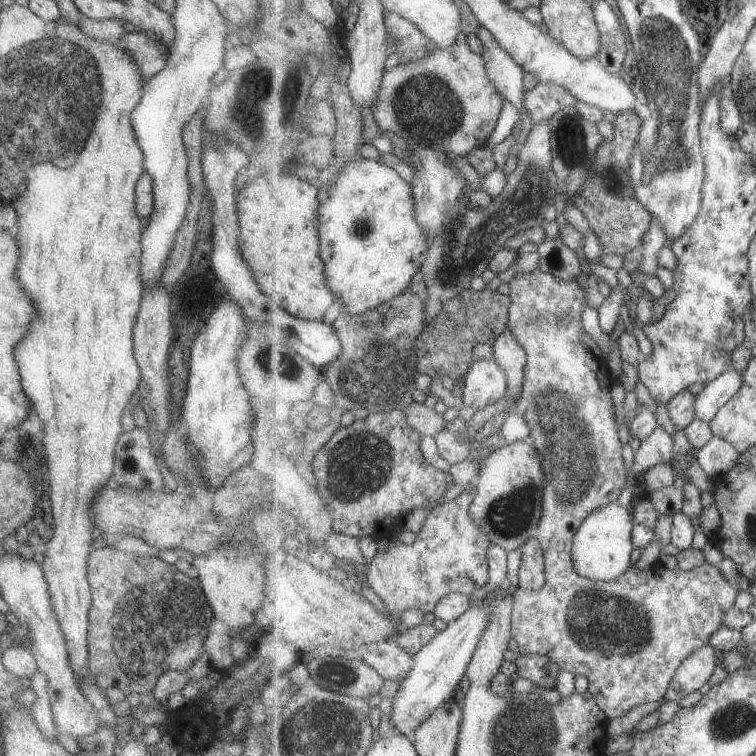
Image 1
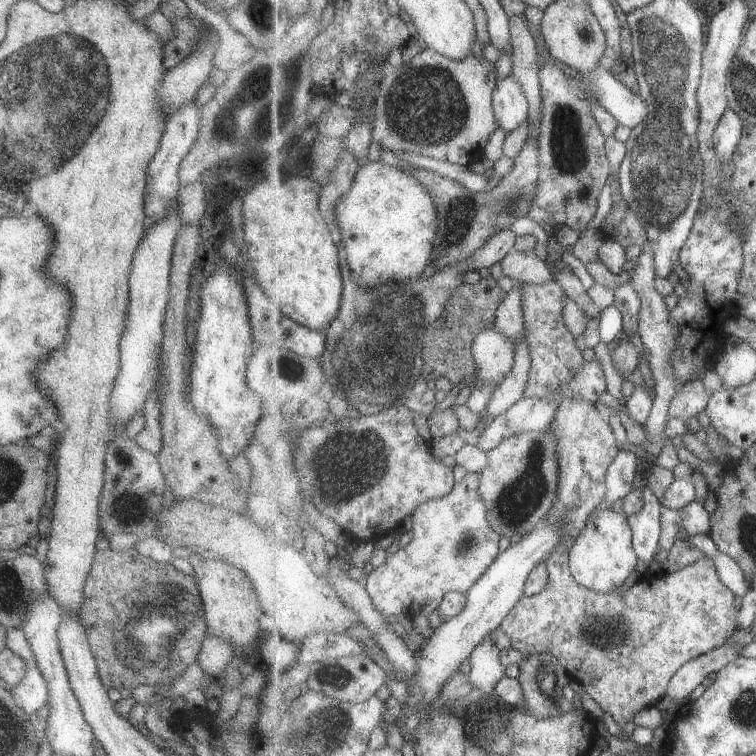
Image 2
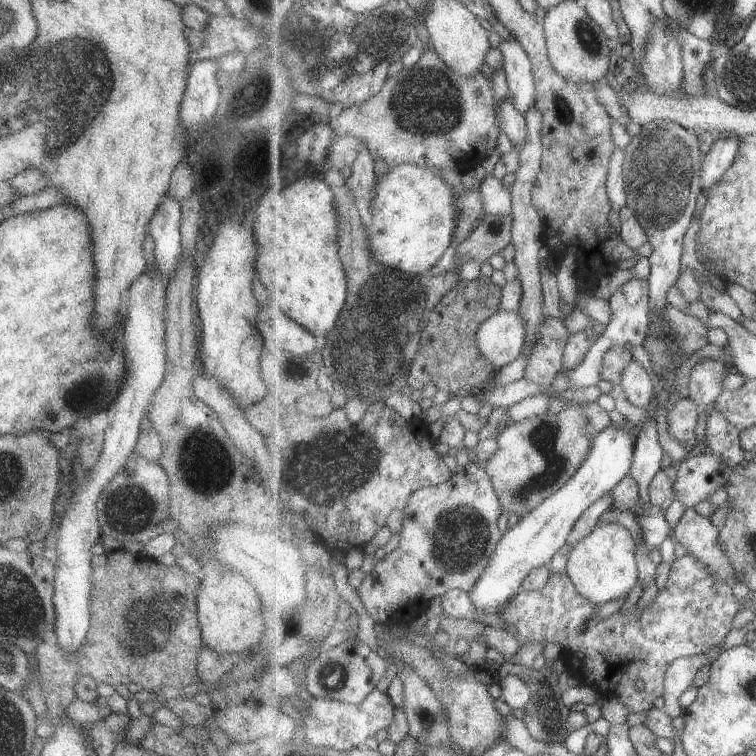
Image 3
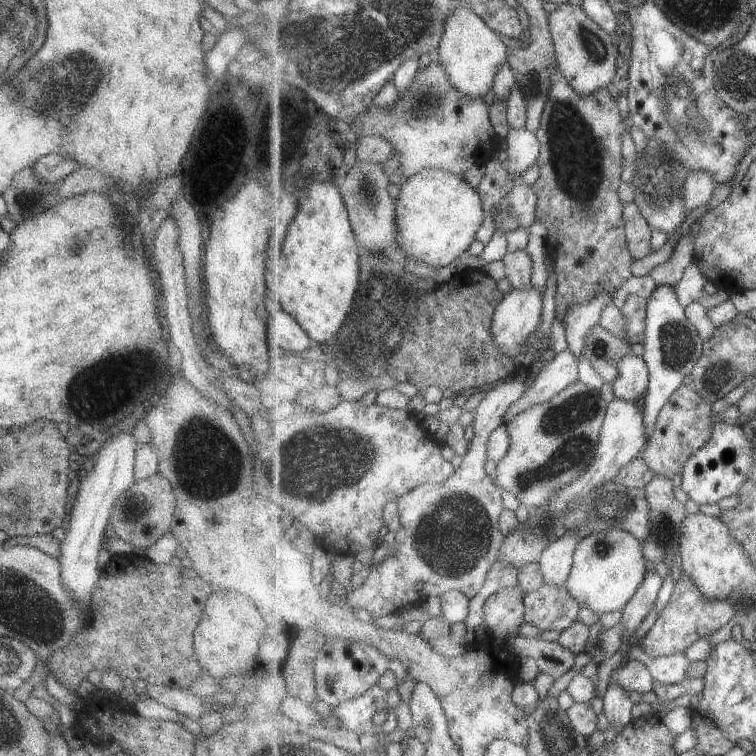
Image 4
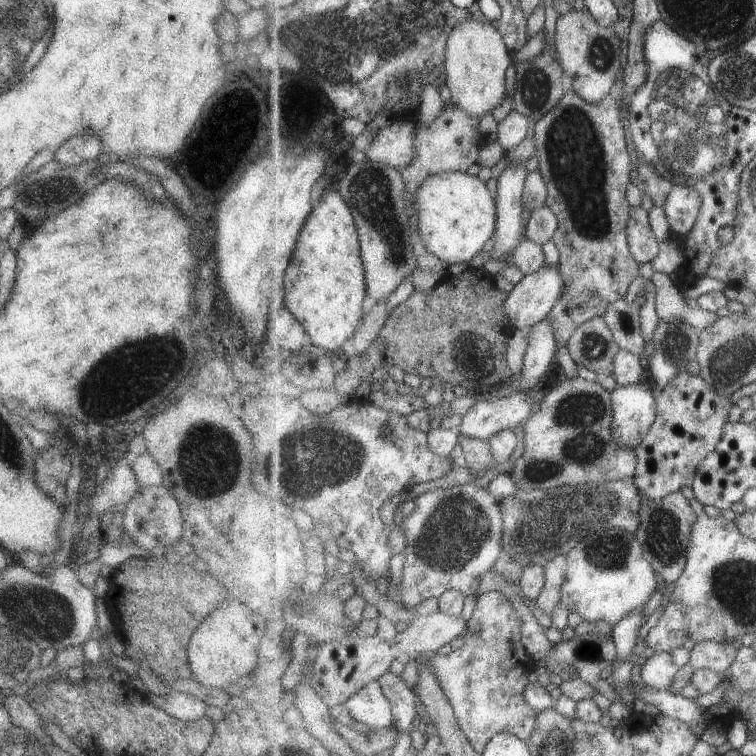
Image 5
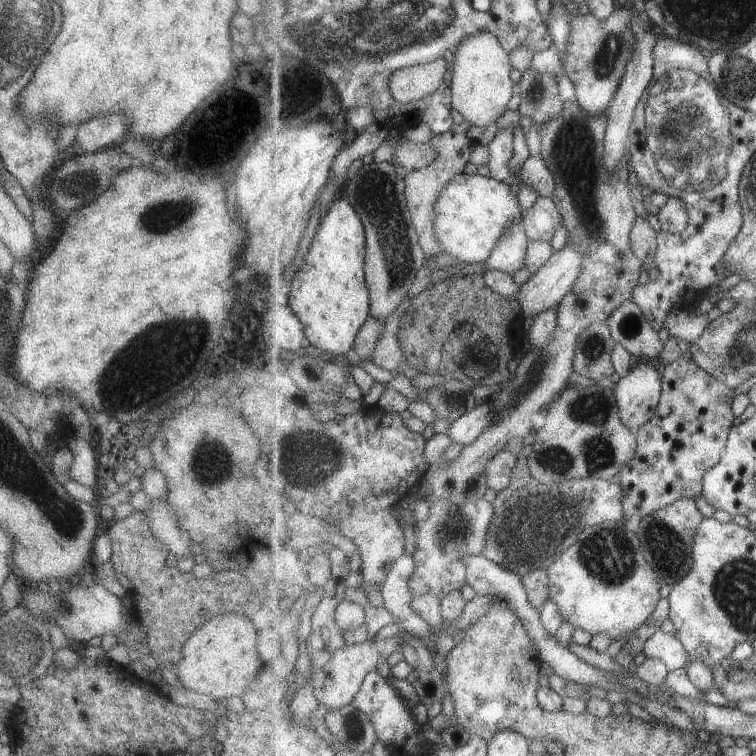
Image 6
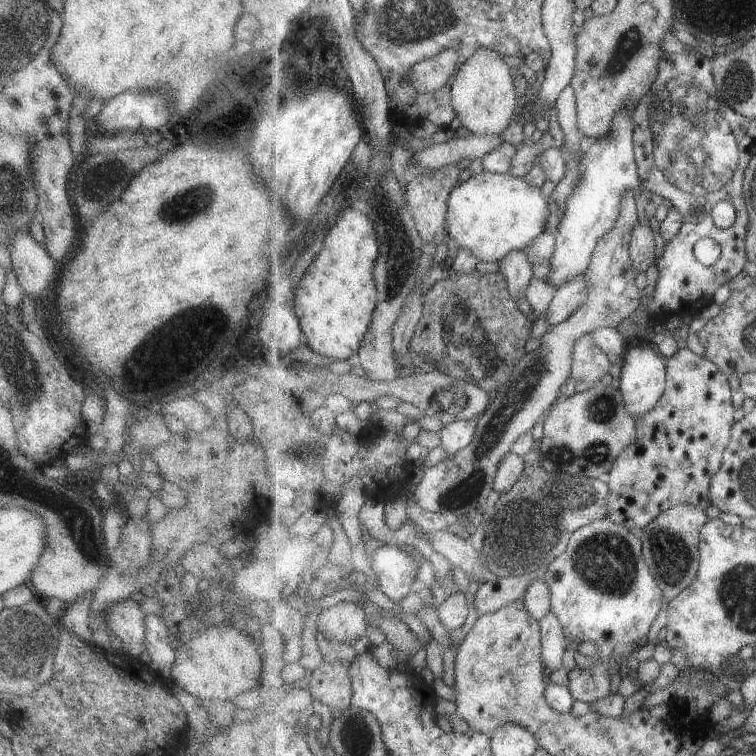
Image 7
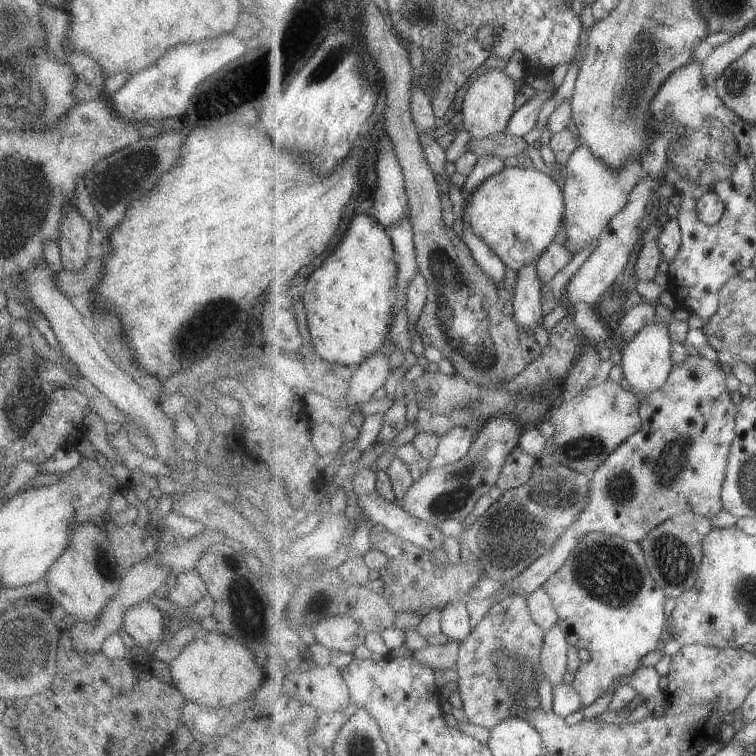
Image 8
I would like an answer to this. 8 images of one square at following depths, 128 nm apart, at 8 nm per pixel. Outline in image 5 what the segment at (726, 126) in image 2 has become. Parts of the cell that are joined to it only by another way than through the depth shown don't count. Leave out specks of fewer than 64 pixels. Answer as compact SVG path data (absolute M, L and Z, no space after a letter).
M683 184L673 186L663 205L671 234L686 237L697 222L701 206L703 198L695 188Z

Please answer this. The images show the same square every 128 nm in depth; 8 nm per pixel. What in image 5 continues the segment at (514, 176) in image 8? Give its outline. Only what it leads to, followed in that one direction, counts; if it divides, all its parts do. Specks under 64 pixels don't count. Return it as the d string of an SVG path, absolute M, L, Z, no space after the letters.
M441 172L429 176L427 182L421 186L417 196L416 212L419 213L417 236L421 251L427 251L445 262L445 266L459 262L468 263L481 253L487 240L493 236L497 225L497 199L493 192L487 188L486 182L481 178L471 176L464 172Z

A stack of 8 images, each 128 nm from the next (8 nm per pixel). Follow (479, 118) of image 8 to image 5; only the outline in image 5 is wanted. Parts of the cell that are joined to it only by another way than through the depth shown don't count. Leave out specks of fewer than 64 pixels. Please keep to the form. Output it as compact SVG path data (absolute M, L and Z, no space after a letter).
M465 20L453 28L447 42L444 72L455 100L467 114L483 118L485 112L499 106L507 94L507 70L515 64L513 53L506 40L491 22Z

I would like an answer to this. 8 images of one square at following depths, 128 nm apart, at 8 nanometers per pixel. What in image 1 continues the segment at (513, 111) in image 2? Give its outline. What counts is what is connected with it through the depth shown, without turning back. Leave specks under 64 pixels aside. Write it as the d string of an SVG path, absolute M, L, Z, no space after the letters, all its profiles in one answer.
M478 25L477 36L483 42L483 60L487 62L490 79L517 111L526 108L525 71L522 66L499 44L494 34L485 26Z

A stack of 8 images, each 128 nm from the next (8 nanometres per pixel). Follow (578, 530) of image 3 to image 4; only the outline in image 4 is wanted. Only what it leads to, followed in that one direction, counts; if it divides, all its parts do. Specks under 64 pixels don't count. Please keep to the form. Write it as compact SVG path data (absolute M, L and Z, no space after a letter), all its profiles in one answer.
M571 528L566 534L550 543L543 551L540 564L546 584L563 586L568 581L574 565L574 554L581 538L577 536L577 528Z

